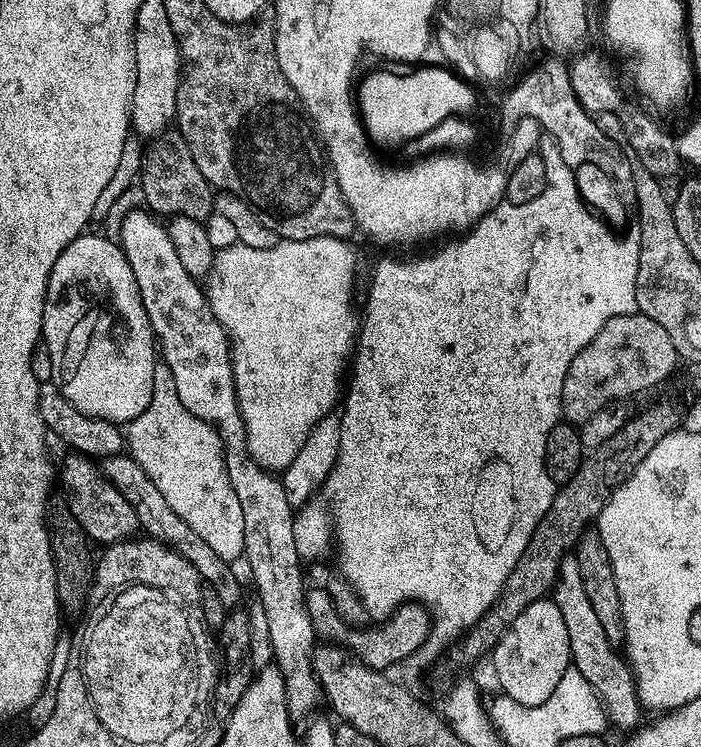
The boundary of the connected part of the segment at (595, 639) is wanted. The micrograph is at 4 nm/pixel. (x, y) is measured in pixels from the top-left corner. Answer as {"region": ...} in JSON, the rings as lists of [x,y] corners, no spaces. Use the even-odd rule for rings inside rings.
{"region":[[[575,562],[565,563],[561,567],[550,599],[557,604],[563,621],[566,622],[572,655],[571,667],[576,668],[578,674],[586,678],[586,682],[590,682],[613,725],[617,724],[620,728],[628,728],[627,730],[635,729],[641,723],[640,712],[642,713],[642,705],[636,693],[636,678],[628,667],[627,659],[618,651],[617,645],[612,644],[610,638],[606,638],[606,630],[602,630],[598,613],[590,603],[586,589],[582,587],[582,574]]]}

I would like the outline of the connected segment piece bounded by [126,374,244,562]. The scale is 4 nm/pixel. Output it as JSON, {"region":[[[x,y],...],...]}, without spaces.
{"region":[[[160,374],[152,391],[152,401],[126,428],[127,451],[146,470],[150,482],[158,486],[162,498],[218,558],[239,561],[244,555],[244,519],[238,494],[228,477],[224,443],[208,421],[190,411],[178,396],[171,375]]]}

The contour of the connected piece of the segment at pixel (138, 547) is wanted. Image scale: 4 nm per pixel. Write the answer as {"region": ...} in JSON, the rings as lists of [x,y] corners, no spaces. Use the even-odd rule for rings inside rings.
{"region":[[[129,538],[103,549],[104,557],[96,560],[96,583],[92,586],[92,600],[107,601],[116,593],[135,584],[170,586],[174,594],[199,605],[202,599],[202,581],[196,567],[175,548],[151,538]],[[108,596],[108,597],[107,597]]]}

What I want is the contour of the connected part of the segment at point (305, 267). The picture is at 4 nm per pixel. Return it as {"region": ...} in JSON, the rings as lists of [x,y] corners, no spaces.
{"region":[[[319,236],[309,240],[280,240],[269,248],[255,248],[237,242],[229,248],[219,249],[212,257],[212,268],[206,277],[206,295],[212,312],[226,330],[232,350],[236,401],[240,407],[240,417],[246,430],[248,454],[254,463],[273,474],[283,473],[294,462],[295,456],[302,450],[308,436],[324,418],[333,415],[333,408],[342,396],[346,369],[353,359],[354,349],[358,344],[358,308],[356,312],[355,306],[352,305],[352,287],[356,284],[356,252],[348,243],[347,239],[338,236]]]}

